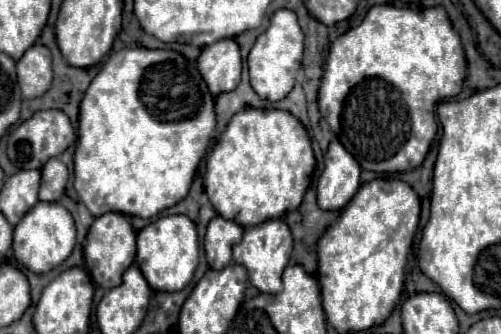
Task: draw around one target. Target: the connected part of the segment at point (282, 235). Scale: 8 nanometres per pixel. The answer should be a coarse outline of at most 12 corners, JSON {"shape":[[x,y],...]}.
{"shape":[[283,220],[245,228],[233,260],[263,294],[281,290],[293,238]]}

